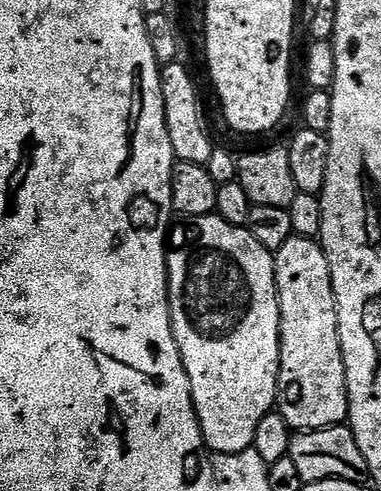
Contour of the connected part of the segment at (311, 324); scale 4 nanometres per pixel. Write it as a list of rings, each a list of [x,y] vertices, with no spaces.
[[[296,235],[273,255],[279,291],[277,410],[288,426],[299,432],[342,425],[347,420],[347,375],[327,255],[318,239]]]

